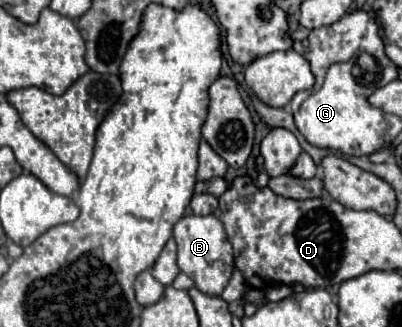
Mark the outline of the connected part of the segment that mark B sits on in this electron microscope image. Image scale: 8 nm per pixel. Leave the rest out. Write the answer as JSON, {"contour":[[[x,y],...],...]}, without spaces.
{"contour":[[[184,216],[174,226],[174,240],[178,244],[178,268],[194,280],[194,286],[208,294],[220,296],[226,288],[232,268],[234,268],[234,252],[232,244],[226,238],[224,224],[216,216]]]}

